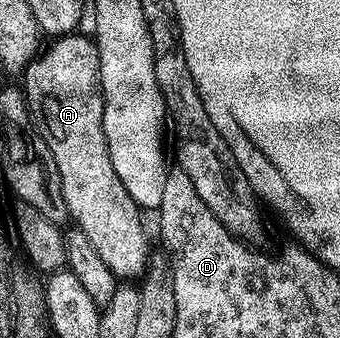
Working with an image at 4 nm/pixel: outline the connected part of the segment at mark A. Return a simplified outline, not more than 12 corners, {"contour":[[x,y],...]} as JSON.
{"contour":[[97,43],[23,71],[76,229],[123,280],[151,253],[107,148]]}

